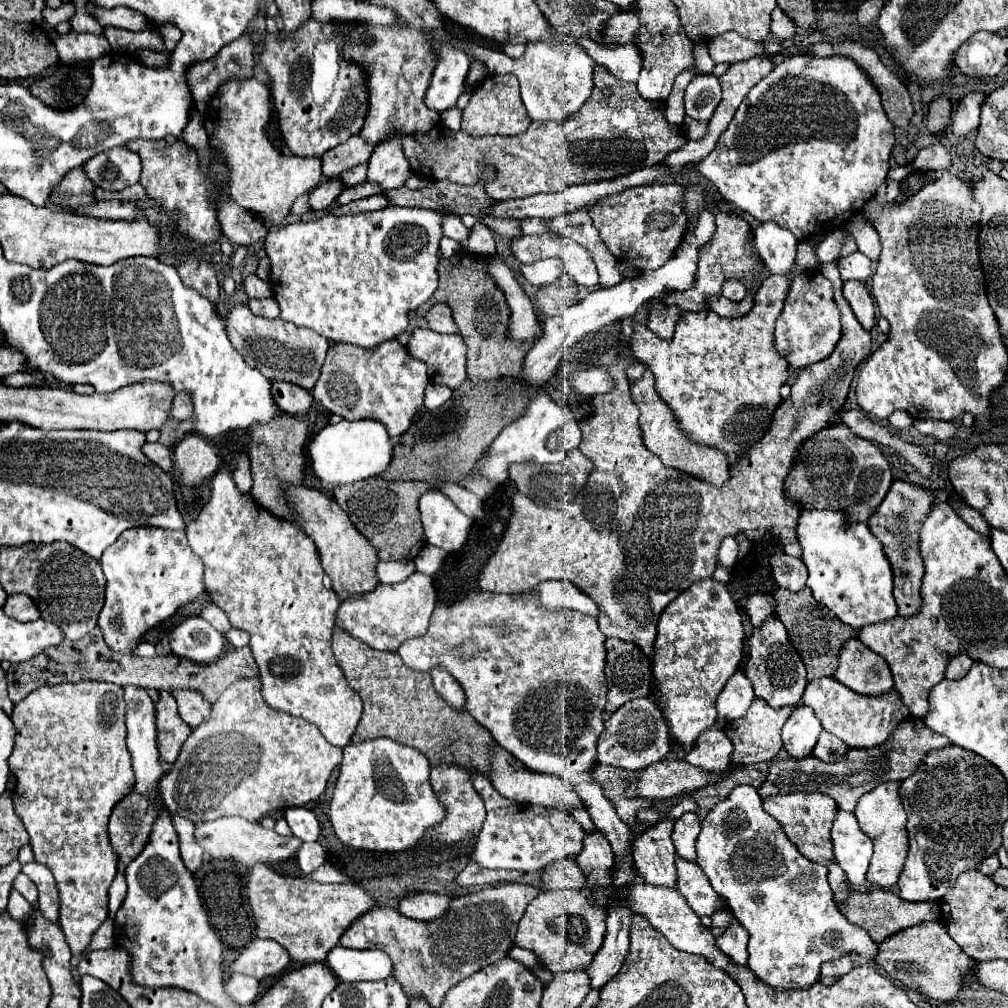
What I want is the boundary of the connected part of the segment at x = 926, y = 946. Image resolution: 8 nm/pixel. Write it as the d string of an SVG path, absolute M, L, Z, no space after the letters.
M921 922L879 944L875 962L903 986L921 992L937 1002L955 1002L963 992L965 980L975 974L975 960L969 958L949 936L941 922Z

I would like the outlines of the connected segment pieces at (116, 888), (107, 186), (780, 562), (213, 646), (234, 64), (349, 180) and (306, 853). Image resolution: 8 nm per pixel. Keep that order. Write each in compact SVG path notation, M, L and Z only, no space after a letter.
M117 874L111 888L109 888L109 916L113 918L115 912L119 910L123 898L125 898L125 892L127 892L127 884L125 884L125 876L123 874Z
M113 148L93 156L85 166L85 172L103 190L119 192L139 182L141 158L129 148Z
M777 552L775 556L771 556L771 568L773 568L775 582L781 588L787 588L787 590L795 592L801 586L805 586L807 568L799 558L787 556L785 552Z
M201 616L187 618L171 632L173 652L195 664L213 664L223 654L225 644L225 636Z
M247 32L241 36L241 40L235 40L231 46L221 48L219 54L213 56L213 60L195 64L187 76L187 82L191 84L191 90L195 94L195 106L199 112L207 110L209 100L217 92L217 88L233 78L249 80L253 76L255 56L253 46L247 40Z
M359 164L359 166L355 166L355 168L347 170L347 172L343 172L339 178L341 178L347 186L361 184L361 182L367 180L367 164Z
M313 842L313 844L303 844L301 850L297 852L297 862L299 862L299 868L303 874L309 874L309 872L315 872L315 868L319 868L319 864L325 862L325 854L323 854L323 848Z

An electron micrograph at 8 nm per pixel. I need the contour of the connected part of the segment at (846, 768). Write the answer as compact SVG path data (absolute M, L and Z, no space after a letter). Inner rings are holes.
M905 722L901 724L887 742L883 742L877 748L851 748L845 756L843 762L837 764L827 764L821 760L815 760L813 756L807 756L803 760L775 760L769 766L769 774L765 778L765 782L757 788L759 796L765 800L769 796L775 794L789 794L789 792L821 792L831 796L839 808L843 808L845 812L853 812L859 798L873 790L877 784L889 782L889 780L905 780L909 778L919 764L923 762L923 758L931 752L931 750L939 750L949 746L951 740L947 736L935 734L933 730L925 728L921 732L913 730L913 722Z

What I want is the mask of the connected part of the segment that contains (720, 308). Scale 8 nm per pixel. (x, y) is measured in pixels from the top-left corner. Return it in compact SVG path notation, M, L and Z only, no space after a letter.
M753 294L745 296L745 300L741 300L741 302L731 302L731 300L725 300L725 298L723 300L717 298L717 300L711 300L709 304L711 304L711 310L717 312L721 318L737 318L737 316L743 316L751 310Z

